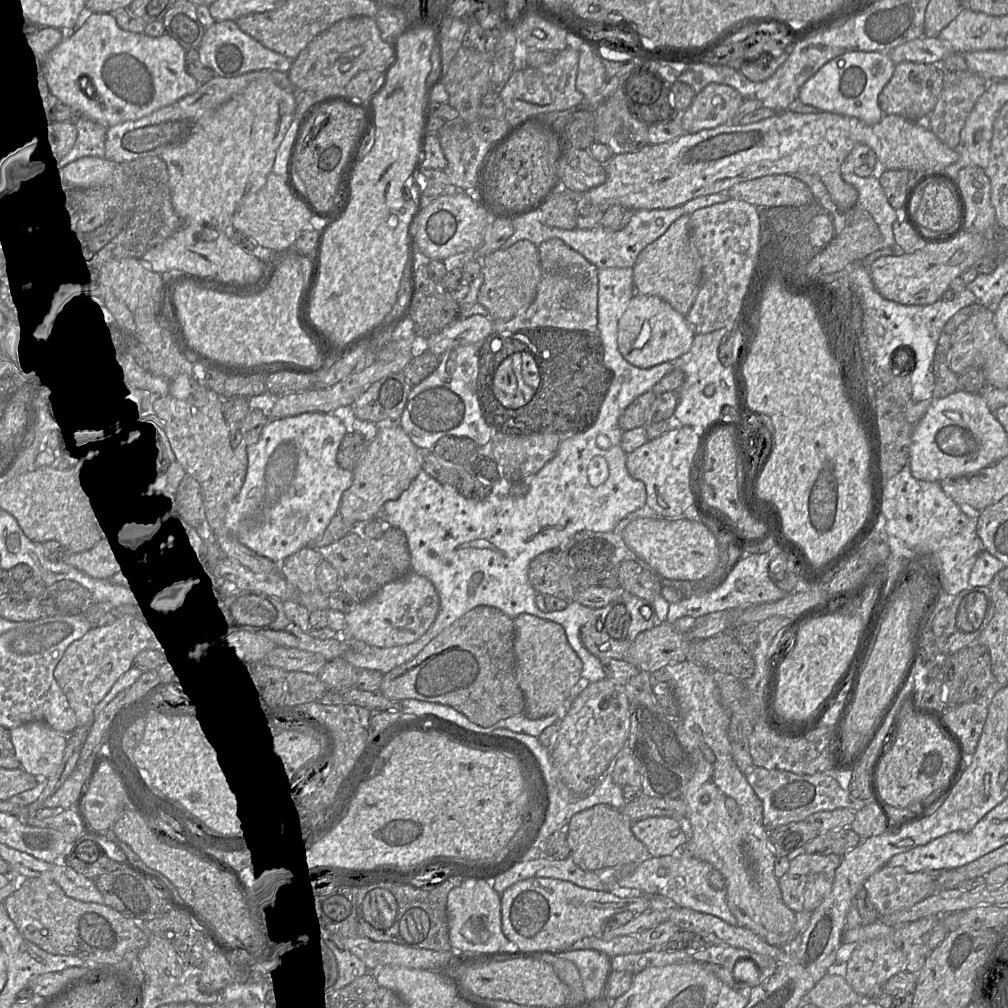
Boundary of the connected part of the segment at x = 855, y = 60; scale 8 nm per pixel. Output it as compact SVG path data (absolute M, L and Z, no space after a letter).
M846 52L821 67L800 88L799 99L819 111L855 117L866 124L879 123L884 114L880 109L878 97L891 80L896 64L880 52Z

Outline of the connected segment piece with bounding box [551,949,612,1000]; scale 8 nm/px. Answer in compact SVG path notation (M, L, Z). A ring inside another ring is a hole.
M594 949L566 950L565 952L564 951L555 952L555 954L551 954L551 955L557 955L558 957L569 960L576 965L581 975L582 985L584 989L584 996L586 997L584 999L596 1000L596 999L599 999L605 996L605 990L606 990L608 977L612 971L611 970L611 958L612 957L609 957Z

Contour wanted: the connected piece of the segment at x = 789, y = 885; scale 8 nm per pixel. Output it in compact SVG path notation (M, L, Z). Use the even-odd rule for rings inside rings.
M800 854L789 860L788 871L778 879L782 900L793 912L812 913L829 894L841 856L836 854Z

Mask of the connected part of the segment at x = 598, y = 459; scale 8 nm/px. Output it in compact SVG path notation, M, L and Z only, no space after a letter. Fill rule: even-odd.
M600 268L598 269L598 280L599 280L599 292L598 292L598 334L602 340L604 346L604 364L607 369L612 374L612 383L610 388L607 392L606 398L603 401L601 408L599 410L598 416L593 423L593 425L584 432L576 433L575 435L571 435L570 437L561 437L562 441L559 445L558 451L556 455L534 476L528 479L528 486L529 490L527 494L523 497L512 497L509 495L510 491L510 483L514 483L517 481L508 481L508 480L500 480L500 478L492 484L492 491L489 497L484 501L475 501L470 500L462 495L460 495L454 488L441 484L434 478L432 478L429 474L425 471L421 470L417 477L413 480L411 485L405 490L401 496L393 501L386 502L382 507L382 518L385 522L390 525L391 527L395 527L400 529L404 532L407 538L408 549L410 553L410 563L411 563L411 572L424 576L428 580L432 582L434 585L440 599L440 609L439 613L432 624L432 626L428 629L428 631L416 640L413 643L402 645L402 646L395 646L389 648L380 648L376 646L369 645L365 642L355 640L348 635L339 635L344 638L347 644L347 650L343 656L349 663L351 663L355 668L358 670L364 669L371 669L379 671L383 674L390 672L397 666L404 664L405 662L413 659L436 635L438 635L444 628L449 626L453 621L461 617L463 614L471 610L472 608L479 606L479 605L489 605L494 606L502 611L504 611L508 616L515 619L520 614L532 614L537 617L540 617L545 620L556 622L563 626L567 640L573 650L576 652L580 660L582 661L583 668L582 668L582 677L588 680L590 683L601 681L606 678L606 674L603 671L601 661L591 654L586 647L583 645L581 641L581 628L582 626L589 620L591 614L593 613L593 609L587 606L580 604L579 602L572 602L568 603L568 606L564 610L560 611L542 611L538 608L536 604L536 591L531 586L529 579L528 579L528 568L531 561L537 557L539 554L552 550L557 549L560 547L564 547L567 545L569 540L579 531L582 530L591 530L594 532L612 532L615 527L619 524L620 521L625 519L629 514L635 512L636 510L644 507L646 505L646 488L643 482L634 479L629 474L626 461L627 461L627 453L621 447L621 440L623 431L619 427L619 418L623 414L623 412L627 409L627 407L640 395L643 393L652 390L653 386L658 383L665 375L670 373L674 367L671 362L664 362L658 364L656 366L642 369L631 365L628 361L624 359L621 353L618 350L618 323L623 314L625 313L631 299L635 295L635 288L634 288L634 279L633 279L633 268Z

